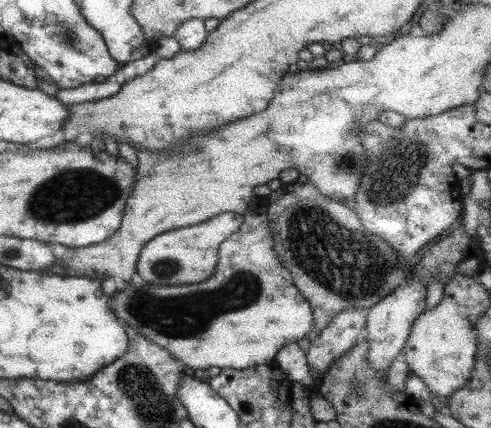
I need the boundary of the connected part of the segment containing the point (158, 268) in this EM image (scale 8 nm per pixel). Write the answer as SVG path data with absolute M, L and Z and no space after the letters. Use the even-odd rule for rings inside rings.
M233 212L220 213L194 226L172 229L154 235L139 250L135 264L142 280L162 286L187 285L206 280L215 268L218 246L242 224L243 217Z

